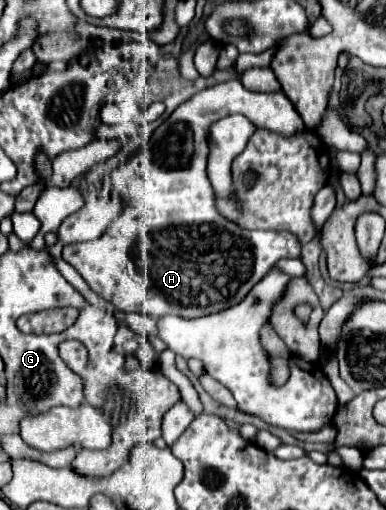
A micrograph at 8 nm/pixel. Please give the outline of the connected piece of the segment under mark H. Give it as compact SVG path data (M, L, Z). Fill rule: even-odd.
M227 80L209 86L183 102L149 138L147 146L137 150L127 162L115 168L101 180L99 192L107 192L111 198L123 200L121 214L109 224L101 238L87 244L69 244L63 248L63 260L69 262L91 286L93 292L109 300L117 310L143 312L159 318L175 314L181 318L199 318L221 312L241 302L247 292L273 268L281 258L297 258L301 252L299 240L289 232L263 232L263 230L241 230L215 210L215 192L209 184L207 166L207 138L209 126L219 118L243 112L257 128L273 130L275 134L287 136L303 130L303 120L295 110L293 102L283 94L259 94L243 88L239 80Z

